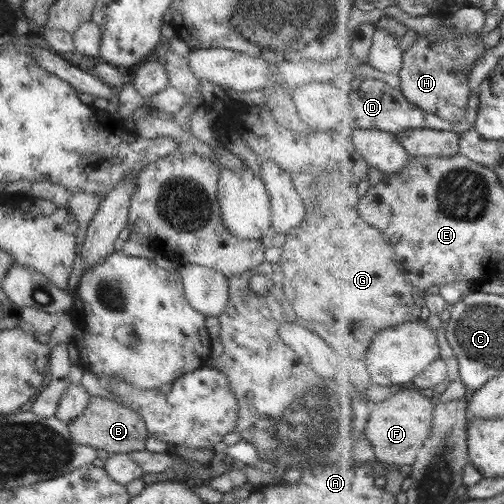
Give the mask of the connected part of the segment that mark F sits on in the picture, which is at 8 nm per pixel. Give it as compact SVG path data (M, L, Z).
M403 388L385 402L375 406L371 422L367 423L367 440L371 442L381 463L398 466L415 464L419 451L431 437L436 405L433 399L421 394L421 390Z

